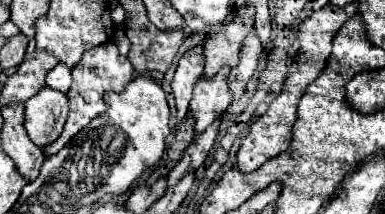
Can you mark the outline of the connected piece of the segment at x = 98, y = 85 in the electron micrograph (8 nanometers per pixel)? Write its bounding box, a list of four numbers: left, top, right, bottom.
[44,43,134,155]

